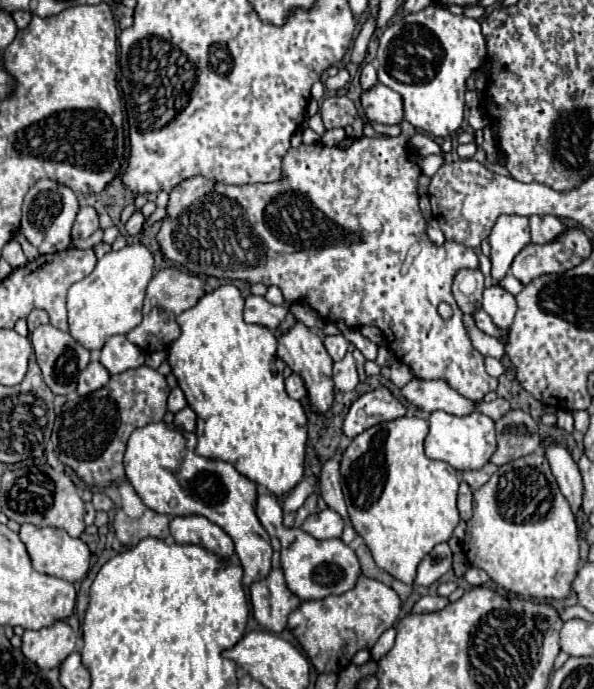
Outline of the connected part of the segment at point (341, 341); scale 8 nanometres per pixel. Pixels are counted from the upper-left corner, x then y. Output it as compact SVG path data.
M326 335L326 337L324 337L324 347L326 347L328 355L330 355L334 361L340 361L340 359L346 355L348 341L346 341L342 335Z

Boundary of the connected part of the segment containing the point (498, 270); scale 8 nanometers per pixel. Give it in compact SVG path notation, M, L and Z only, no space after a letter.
M500 215L492 233L490 233L490 261L492 261L492 279L500 281L508 273L514 257L530 243L528 217L518 215Z

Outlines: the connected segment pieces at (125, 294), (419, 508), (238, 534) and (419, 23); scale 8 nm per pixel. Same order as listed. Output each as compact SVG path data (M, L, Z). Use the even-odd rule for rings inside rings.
M142 243L126 245L98 259L94 271L68 289L70 335L86 349L102 349L112 335L126 335L142 321L146 285L154 273L154 257Z
M400 417L394 421L378 423L354 437L340 461L340 483L350 523L354 525L358 535L364 537L376 565L390 573L394 579L408 585L412 585L416 579L420 559L424 559L424 555L428 555L428 551L432 551L436 543L446 543L460 521L460 513L456 511L458 471L444 461L432 461L426 457L426 435L428 421L420 417Z
M164 421L160 423L148 423L144 427L138 427L126 445L124 453L124 471L126 479L132 483L136 495L142 499L146 507L150 507L156 513L164 515L204 515L212 523L220 525L234 541L234 551L244 567L244 585L250 587L252 583L266 579L272 569L272 545L270 535L260 525L254 503L256 503L256 483L240 475L230 463L204 459L196 455L196 435L188 431L178 431L174 425L168 425ZM176 499L176 507L170 507L170 501Z
M426 7L418 13L400 15L388 25L380 37L378 47L378 79L386 87L400 93L404 99L404 119L416 127L416 131L428 133L434 139L450 137L462 123L466 79L472 71L480 69L486 57L486 39L480 31L480 21L466 15L452 15L442 7Z

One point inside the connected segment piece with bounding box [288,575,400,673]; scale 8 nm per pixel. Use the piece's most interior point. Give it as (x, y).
(331, 630)

